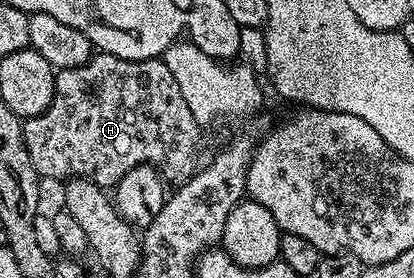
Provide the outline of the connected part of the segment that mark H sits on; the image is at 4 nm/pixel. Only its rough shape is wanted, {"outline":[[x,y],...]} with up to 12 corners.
{"outline":[[93,53],[23,119],[44,180],[198,169],[202,127],[159,57]]}

